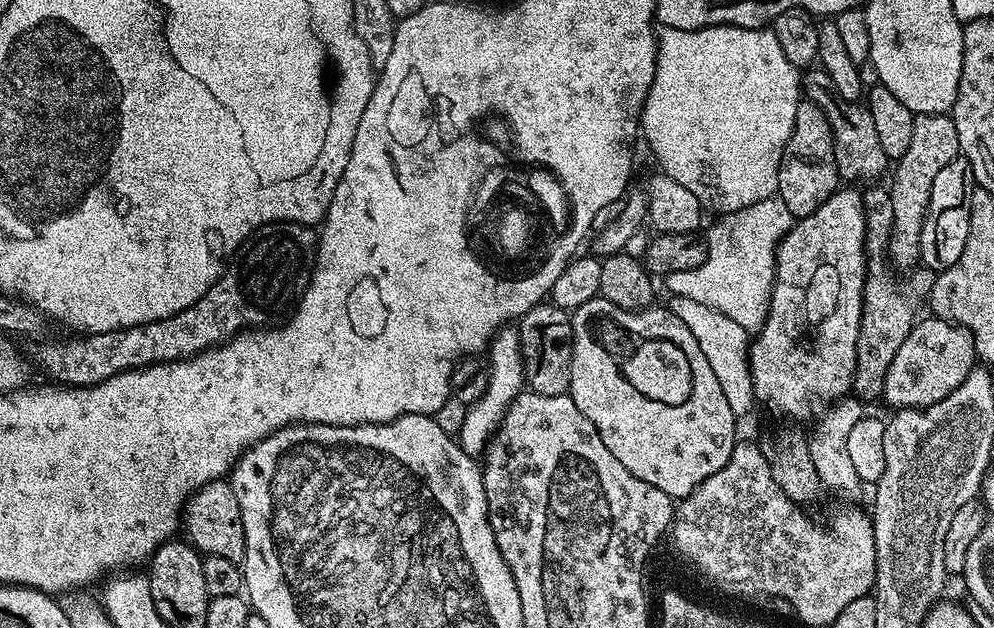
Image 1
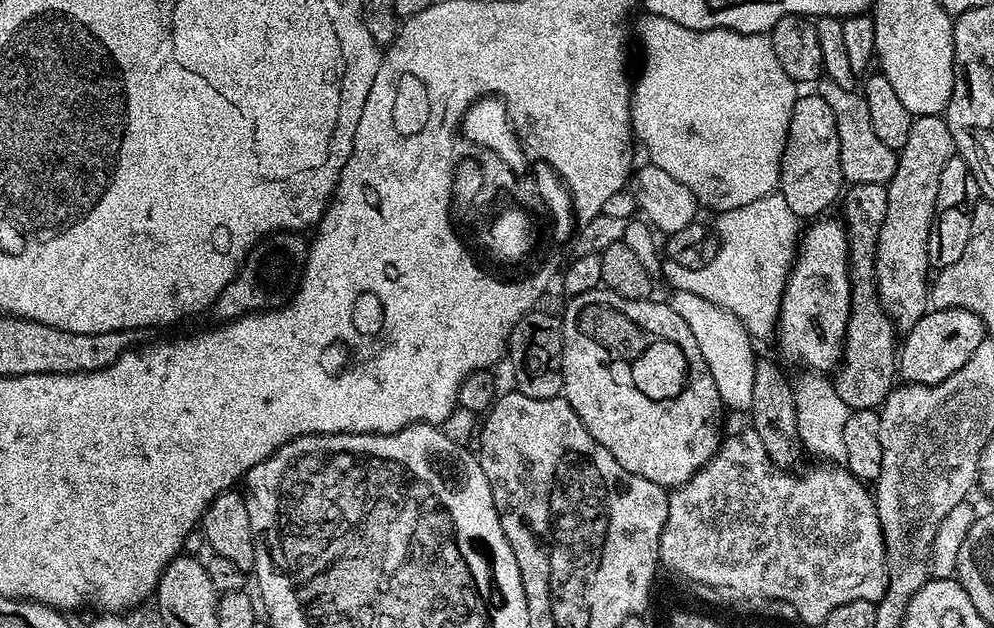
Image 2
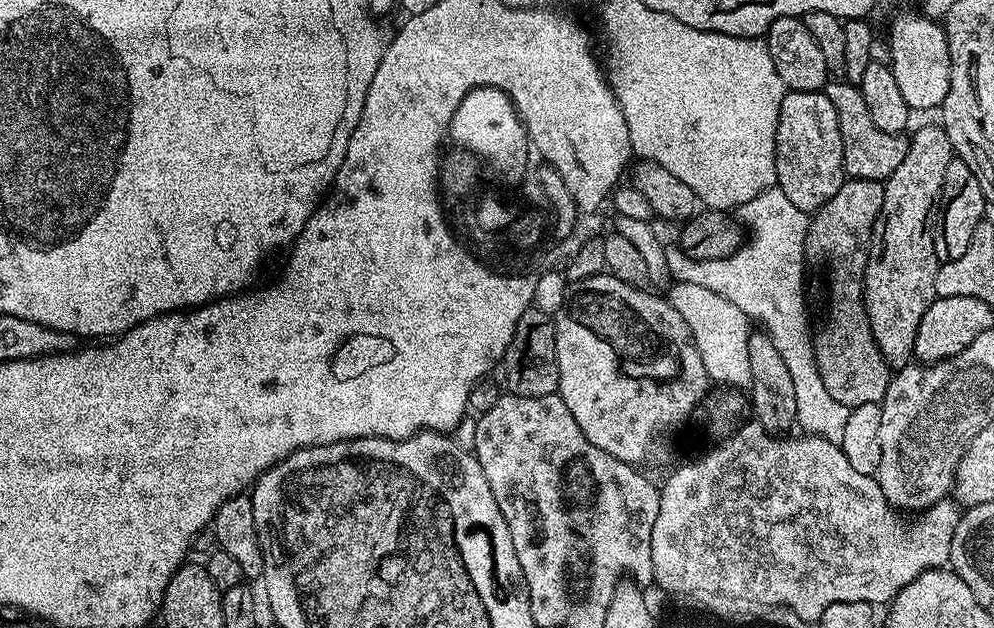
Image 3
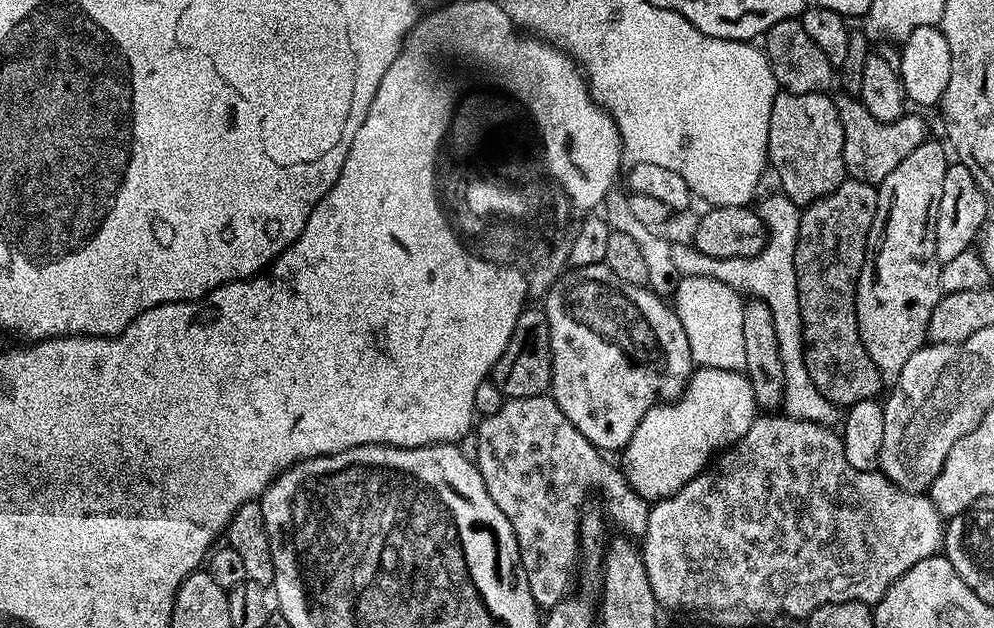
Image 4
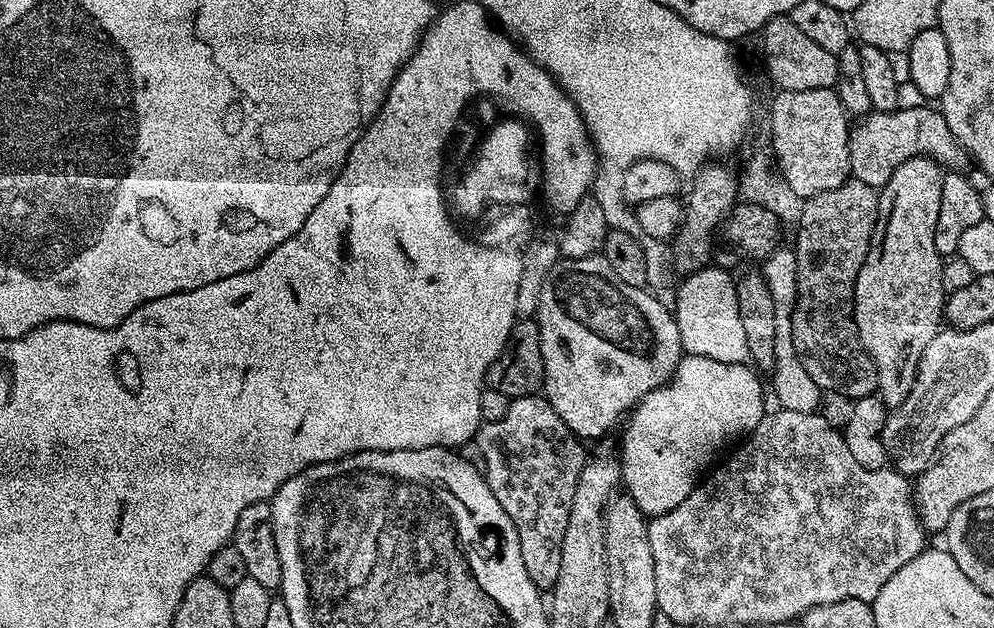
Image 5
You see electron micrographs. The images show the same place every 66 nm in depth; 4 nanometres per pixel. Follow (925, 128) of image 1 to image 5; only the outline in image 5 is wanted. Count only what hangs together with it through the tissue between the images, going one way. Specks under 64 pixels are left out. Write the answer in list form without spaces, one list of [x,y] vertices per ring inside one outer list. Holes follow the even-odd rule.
[[[928,156],[910,158],[902,162],[902,166],[894,170],[894,174],[890,174],[890,182],[879,189],[878,222],[874,226],[866,262],[862,262],[862,270],[858,270],[854,290],[854,318],[862,346],[874,362],[878,395],[889,410],[900,406],[906,400],[906,394],[910,394],[916,381],[920,355],[926,350],[926,346],[930,346],[930,338],[941,331],[944,320],[944,264],[940,251],[934,246],[934,226],[938,226],[938,210],[942,207],[942,182],[945,175],[945,169]]]

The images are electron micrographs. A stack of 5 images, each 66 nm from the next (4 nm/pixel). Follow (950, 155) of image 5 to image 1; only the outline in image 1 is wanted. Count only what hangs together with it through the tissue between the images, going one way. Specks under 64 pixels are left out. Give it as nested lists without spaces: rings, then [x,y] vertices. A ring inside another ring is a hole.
[[[812,66],[803,73],[802,92],[806,95],[807,103],[818,105],[826,114],[832,131],[834,142],[834,162],[838,166],[841,181],[872,180],[890,168],[890,161],[882,146],[876,141],[874,118],[870,118],[870,110],[863,103],[847,100],[834,90],[834,82],[830,82],[830,74],[826,74],[819,66]]]

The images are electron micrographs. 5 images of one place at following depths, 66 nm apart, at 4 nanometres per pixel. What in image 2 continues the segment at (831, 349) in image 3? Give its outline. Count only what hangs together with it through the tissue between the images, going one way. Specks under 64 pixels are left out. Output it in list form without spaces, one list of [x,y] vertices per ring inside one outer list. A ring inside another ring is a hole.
[[[853,184],[842,196],[842,223],[848,230],[848,277],[852,289],[844,355],[835,369],[834,383],[838,398],[842,398],[850,410],[879,409],[898,380],[898,333],[876,293],[876,247],[878,234],[886,222],[887,197],[887,187],[882,184]]]

